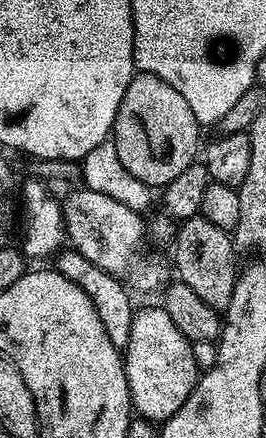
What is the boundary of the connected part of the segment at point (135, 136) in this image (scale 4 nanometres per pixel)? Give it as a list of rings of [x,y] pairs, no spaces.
[[[139,72],[131,77],[125,98],[121,98],[121,106],[117,110],[113,143],[117,146],[117,155],[121,157],[125,170],[129,170],[133,178],[141,178],[141,182],[148,184],[152,190],[162,189],[164,184],[173,182],[177,174],[182,174],[190,164],[196,163],[201,152],[199,132],[201,125],[193,110],[189,110],[189,102],[185,102],[185,98],[181,98],[181,94],[177,94],[169,82],[161,82],[161,78],[148,72]]]

